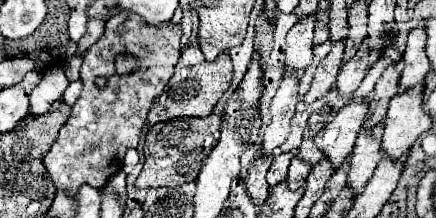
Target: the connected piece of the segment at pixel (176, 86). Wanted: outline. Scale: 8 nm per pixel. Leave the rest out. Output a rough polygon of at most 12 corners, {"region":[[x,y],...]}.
{"region":[[181,49],[149,125],[209,115],[231,83],[231,57]]}

